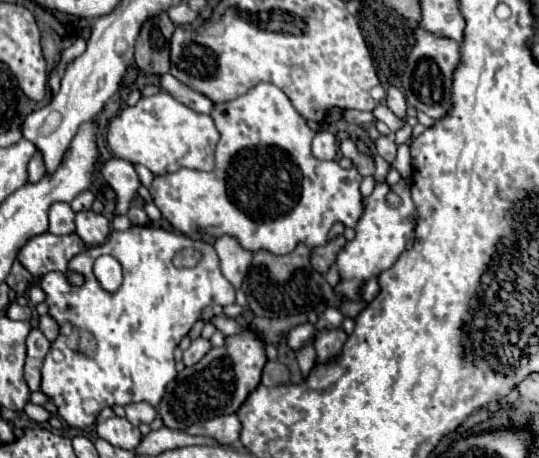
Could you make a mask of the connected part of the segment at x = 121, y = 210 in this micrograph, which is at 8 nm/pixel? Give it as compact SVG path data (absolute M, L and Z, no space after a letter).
M109 159L107 163L103 163L101 173L117 195L117 205L115 205L113 215L125 215L137 189L141 187L141 181L139 181L133 165L123 159Z

